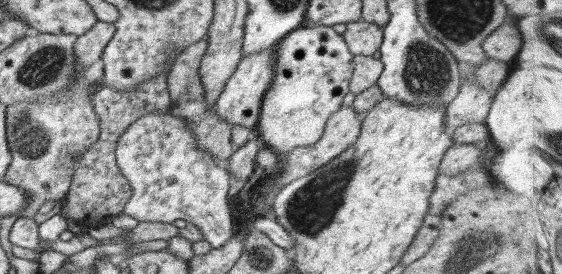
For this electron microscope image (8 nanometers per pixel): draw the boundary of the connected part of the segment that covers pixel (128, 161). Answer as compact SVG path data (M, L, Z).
M147 113L133 121L117 139L115 162L121 175L128 180L131 194L124 204L122 214L136 221L156 221L172 223L182 220L196 226L202 238L211 249L221 247L232 237L235 229L230 216L228 192L231 191L231 179L224 164L213 160L207 151L195 146L192 132L185 127L183 117L171 113Z

